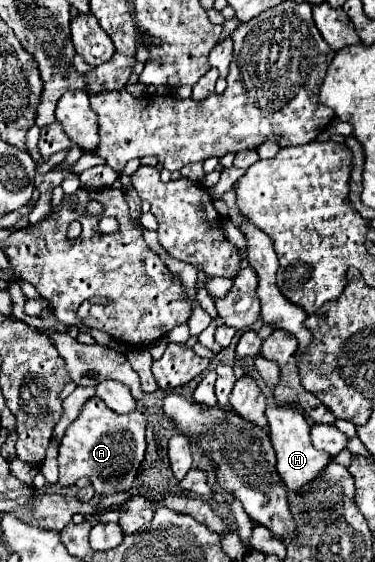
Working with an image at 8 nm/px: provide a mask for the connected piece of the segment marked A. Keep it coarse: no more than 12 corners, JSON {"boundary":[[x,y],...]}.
{"boundary":[[89,398],[61,440],[59,484],[129,490],[147,418]]}

